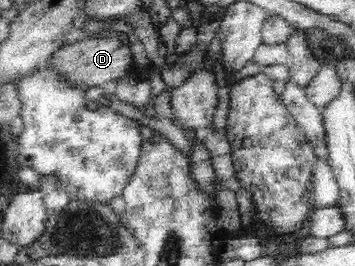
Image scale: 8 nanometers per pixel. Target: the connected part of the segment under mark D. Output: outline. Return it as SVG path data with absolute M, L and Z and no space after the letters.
M126 32L78 40L70 45L61 46L50 61L53 61L61 75L67 75L73 83L101 87L103 83L115 81L134 71L135 65L130 51L130 36Z

